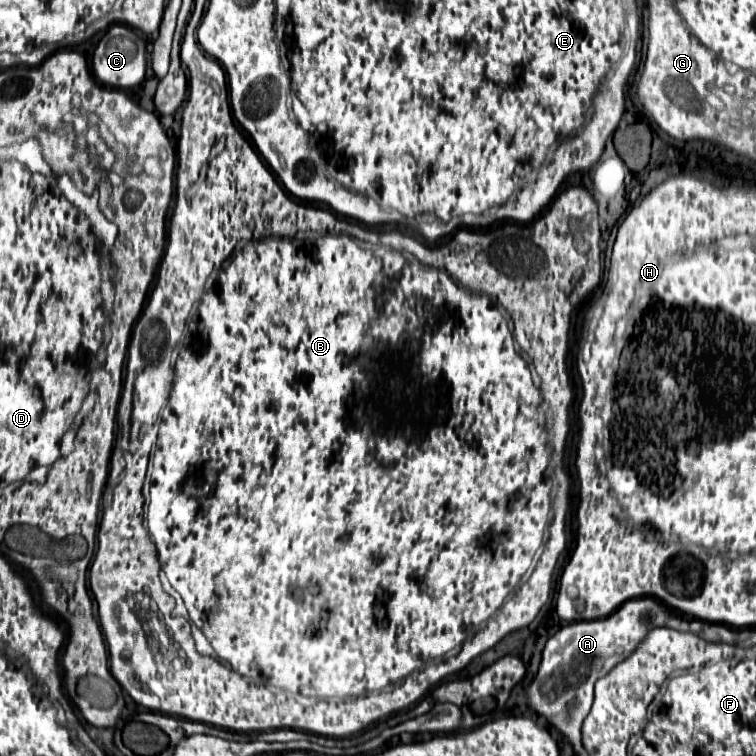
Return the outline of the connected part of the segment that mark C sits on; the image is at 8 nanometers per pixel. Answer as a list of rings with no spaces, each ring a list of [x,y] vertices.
[[[113,24],[101,38],[92,56],[91,69],[94,77],[111,88],[133,88],[143,82],[147,70],[147,50],[145,42],[125,24]]]

